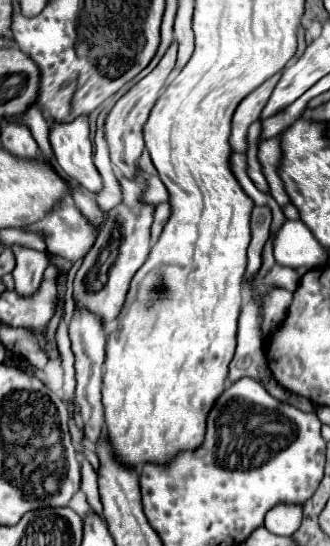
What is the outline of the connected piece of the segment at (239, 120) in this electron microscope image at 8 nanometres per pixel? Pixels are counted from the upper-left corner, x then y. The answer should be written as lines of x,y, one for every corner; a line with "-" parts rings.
281,73
273,75
269,81
265,81
261,87
257,87
251,95
247,95
235,115
233,115
233,131
231,131
231,147
237,153
245,153
247,151
247,129
253,121
257,121
261,117
261,111
265,107
265,103
269,101
269,95
273,93
273,87
277,83
277,79
281,79

